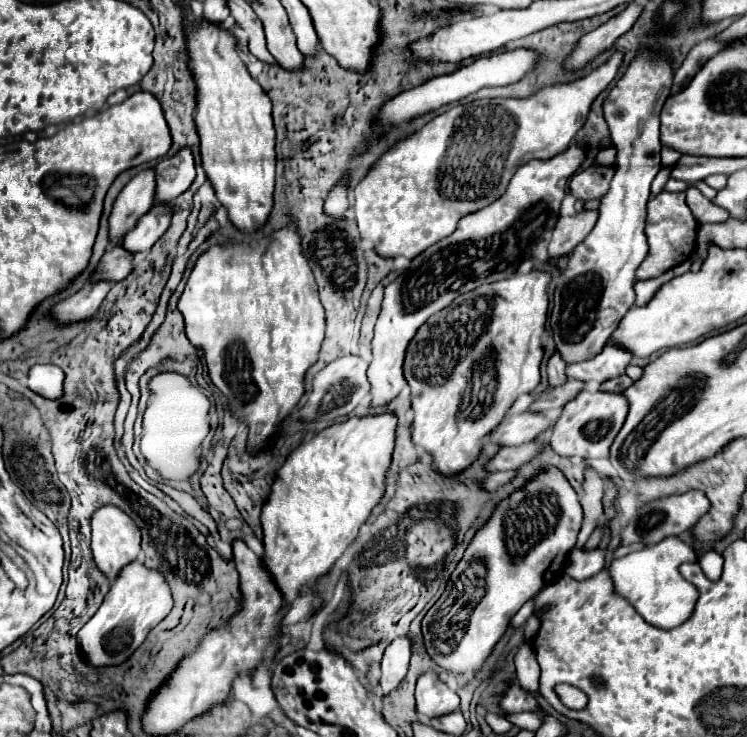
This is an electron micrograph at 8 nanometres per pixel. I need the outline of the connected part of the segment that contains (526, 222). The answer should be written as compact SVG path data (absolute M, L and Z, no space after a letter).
M573 144L567 152L555 154L549 160L531 160L523 164L499 200L463 216L451 236L413 258L411 266L385 288L383 308L373 338L373 362L367 370L373 406L387 404L405 386L403 360L407 344L433 314L447 308L463 292L513 276L519 264L533 254L535 246L553 230L567 180L581 164L583 144Z

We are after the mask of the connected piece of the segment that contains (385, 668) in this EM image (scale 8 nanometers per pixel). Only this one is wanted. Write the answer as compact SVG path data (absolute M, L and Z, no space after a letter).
M409 636L395 638L387 646L383 662L381 662L381 672L383 672L381 688L383 688L383 694L387 694L387 692L391 692L393 688L399 686L399 682L407 674L409 660L411 660L411 638Z

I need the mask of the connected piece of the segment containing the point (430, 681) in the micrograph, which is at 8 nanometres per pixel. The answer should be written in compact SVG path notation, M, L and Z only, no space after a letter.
M427 672L417 680L415 690L417 700L417 712L435 718L435 716L447 716L447 712L455 712L459 708L459 696L451 692L435 672Z

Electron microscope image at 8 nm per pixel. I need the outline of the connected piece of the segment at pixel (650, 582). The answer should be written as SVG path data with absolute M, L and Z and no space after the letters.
M670 536L653 546L645 546L641 552L631 552L623 558L613 560L607 570L617 588L617 594L623 596L649 624L659 628L675 628L691 616L699 596L697 588L689 584L677 568L683 562L696 560L691 546L676 536Z

